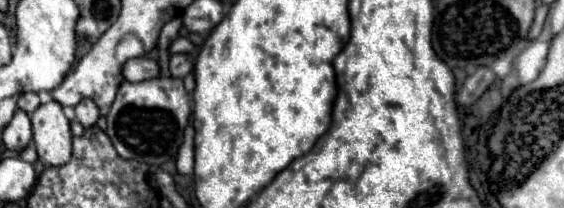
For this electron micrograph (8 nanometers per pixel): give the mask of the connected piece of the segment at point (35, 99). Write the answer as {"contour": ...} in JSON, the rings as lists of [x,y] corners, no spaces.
{"contour":[[[27,92],[27,94],[21,94],[19,96],[19,102],[17,102],[17,106],[23,110],[23,112],[27,112],[27,114],[31,114],[37,106],[39,106],[39,96],[37,94],[31,94],[31,92]]]}

